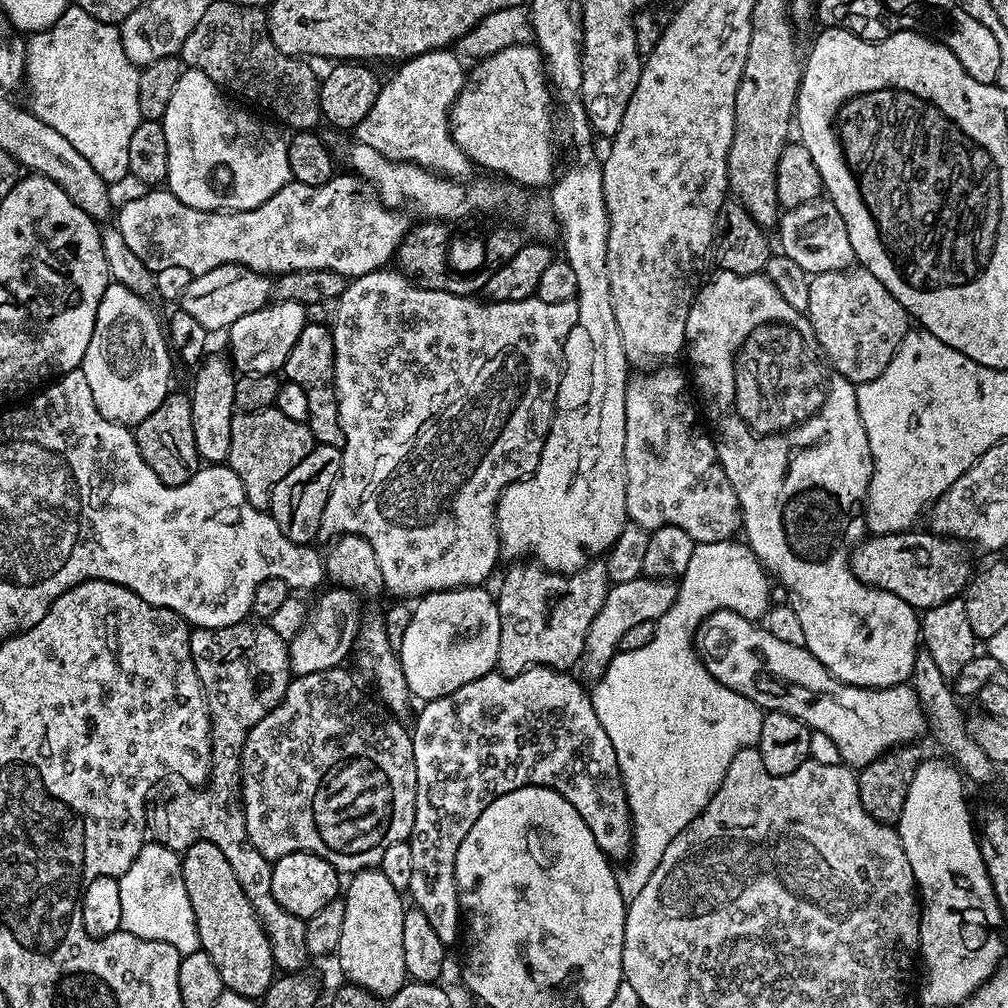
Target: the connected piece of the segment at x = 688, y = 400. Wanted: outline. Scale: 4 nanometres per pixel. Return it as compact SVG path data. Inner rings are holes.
M656 366L645 371L648 372L645 376L633 375L628 381L628 389L626 390L626 450L624 451L624 457L626 458L626 510L628 511L629 521L649 530L662 526L678 526L679 529L686 530L696 544L733 539L742 528L740 503L734 494L734 486L730 486L730 482L726 478L726 470L722 470L720 459L716 453L715 439L705 429L704 433L700 429L699 422L696 421L698 408L697 405L696 408L692 405L693 393L690 391L690 384L685 373L683 376L678 369L672 367L676 366Z

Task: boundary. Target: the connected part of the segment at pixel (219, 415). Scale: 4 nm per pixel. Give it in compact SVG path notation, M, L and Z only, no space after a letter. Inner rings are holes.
M205 355L195 369L196 381L192 384L192 413L194 414L194 444L198 446L201 461L208 464L225 463L230 454L230 422L238 409L234 402L237 373L227 355Z

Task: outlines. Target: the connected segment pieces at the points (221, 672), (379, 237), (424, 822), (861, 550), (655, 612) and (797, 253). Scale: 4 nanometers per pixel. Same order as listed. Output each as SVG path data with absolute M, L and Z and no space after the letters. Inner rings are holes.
M245 622L234 626L222 626L221 628L197 628L190 632L190 654L194 658L196 673L200 679L200 685L204 687L204 699L208 705L208 717L212 720L212 769L209 770L207 783L199 790L184 790L181 796L168 800L164 808L151 809L150 812L150 836L157 844L165 844L175 852L183 853L184 849L194 846L194 842L205 840L214 842L222 854L226 854L226 862L234 866L234 878L238 878L238 886L242 886L242 894L250 898L250 906L254 906L254 914L260 919L266 938L270 942L272 957L277 969L281 973L299 972L310 960L306 950L306 922L290 910L282 910L274 898L274 890L270 888L270 874L273 861L266 857L250 842L246 834L246 818L244 817L244 805L240 799L240 755L244 749L246 738L250 730L286 694L288 684L293 674L288 657L288 645L279 636L274 634L271 626L264 622Z
M355 174L347 175L333 175L332 180L322 186L306 186L305 184L289 182L286 186L282 186L282 190L278 190L278 194L274 194L274 198L266 198L266 202L262 202L262 206L254 206L254 210L242 210L241 212L194 210L194 206L186 206L172 192L167 190L149 190L144 197L125 200L119 205L118 216L120 212L120 221L118 221L118 227L122 238L126 242L126 246L130 246L130 250L134 250L134 254L138 254L138 258L142 258L142 262L146 262L148 269L155 273L158 270L167 270L169 266L183 266L186 270L190 270L193 276L201 276L202 274L206 274L206 270L214 270L218 266L241 264L250 270L265 274L279 274L282 272L293 272L294 270L334 270L338 274L342 274L345 278L365 276L371 272L381 271L387 265L384 263L391 256L393 259L399 253L400 244L410 231L410 223L408 224L403 211L387 208L383 204L376 194L376 189L368 181L360 179Z
M539 666L527 668L525 672L519 672L516 676L503 676L500 671L493 670L474 682L466 682L466 686L454 690L454 694L446 694L437 700L427 701L421 708L424 709L417 714L416 725L411 725L410 728L412 745L414 746L414 770L416 771L416 805L414 806L412 835L408 840L414 867L410 873L410 886L406 892L410 900L410 895L412 895L411 903L418 910L422 910L422 914L426 914L430 926L437 932L438 938L442 938L442 942L446 946L452 946L455 940L457 943L462 932L462 913L458 902L458 894L456 893L456 879L454 878L454 858L458 854L458 846L462 842L462 838L466 838L466 830L470 830L470 826L474 826L474 822L482 809L490 806L490 802L494 802L494 798L498 798L510 790L518 790L522 786L553 788L555 792L562 794L562 798L566 798L566 802L570 802L570 806L574 806L574 810L578 810L578 814L582 814L586 826L590 826L590 834L597 836L598 846L608 855L609 860L624 862L631 857L632 815L630 814L624 783L620 777L618 758L614 754L614 745L611 744L610 738L606 735L606 730L602 730L602 722L598 722L598 714L594 714L589 689L587 687L583 688L572 677L572 674L564 670Z
M931 530L916 531L891 532L881 536L869 535L861 540L852 549L852 573L863 584L868 584L871 588L881 588L898 598L902 598L902 602L906 602L911 608L927 610L937 607L948 599L959 597L967 589L974 568L968 565L969 549L963 543L950 540L947 536L938 536Z
M641 574L637 580L612 584L606 594L606 602L602 602L602 610L594 614L594 622L590 622L590 630L586 634L582 669L591 678L598 678L606 670L616 653L620 651L622 634L630 630L630 626L638 626L638 622L653 622L659 620L670 606L676 601L676 587L671 579L653 579L651 576Z
M827 198L811 200L802 206L787 209L778 221L779 232L779 251L786 258L798 262L798 266L802 266L806 273L841 272L857 263L854 246L850 246L850 238L846 234L846 224Z

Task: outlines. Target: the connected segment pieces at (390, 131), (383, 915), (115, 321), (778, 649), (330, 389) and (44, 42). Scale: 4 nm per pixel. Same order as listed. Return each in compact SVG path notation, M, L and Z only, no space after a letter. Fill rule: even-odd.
M437 50L403 61L397 67L400 69L381 83L380 93L370 114L366 114L366 118L362 118L354 130L355 139L372 146L378 150L378 154L391 160L417 164L439 175L467 181L473 175L474 165L466 154L462 154L448 129L448 114L466 83L465 61L453 52Z
M374 867L351 873L347 877L342 899L346 916L342 918L342 938L338 938L334 960L340 963L344 971L343 979L366 989L374 996L391 998L409 979L406 954L402 947L405 897L401 889L395 888L386 874L380 872L379 867Z
M115 282L109 283L108 289L102 294L102 302L98 302L94 334L90 334L90 346L86 346L82 371L90 386L90 394L94 394L94 406L98 406L98 414L102 414L102 418L113 420L115 424L141 424L150 418L150 414L154 414L154 410L158 410L158 406L162 406L173 387L174 356L162 320L156 317L155 310L148 303L145 297L134 294L134 290Z
M728 608L718 610L714 614L710 614L705 620L700 621L700 625L696 627L694 647L697 656L699 656L700 660L704 663L706 671L718 682L722 682L722 686L726 686L730 690L734 690L738 694L750 698L750 702L754 702L759 708L763 708L765 712L790 714L794 718L802 721L802 723L804 723L807 728L811 728L812 731L821 731L822 734L826 734L837 746L841 761L853 770L866 767L868 763L880 758L886 751L897 749L900 745L919 741L919 736L922 735L923 732L926 732L926 715L924 709L921 707L920 700L914 689L907 683L895 684L892 688L859 688L858 686L843 684L838 678L834 678L834 674L830 674L830 670L826 670L826 666L822 666L822 662L818 662L818 658L814 658L814 654L810 654L808 648L804 646L790 646L790 642L781 642L779 638L774 638L774 634L767 632L757 621L748 620L742 614L734 614Z
M308 322L306 324L302 334L298 336L297 342L294 343L294 348L290 350L290 354L285 360L282 376L287 383L302 386L302 390L306 393L306 403L308 405L308 419L306 423L308 429L312 431L312 437L314 437L317 444L329 444L335 448L343 449L344 435L340 425L336 383L334 382L334 338L332 337L331 327L327 323L314 324L314 322Z
M69 6L52 28L31 33L25 43L25 77L28 96L32 99L30 111L46 126L54 126L94 170L109 182L125 178L130 166L130 138L140 125L138 110L138 82L140 68L126 58L126 50L122 50L122 38L117 25L107 24L86 10Z

